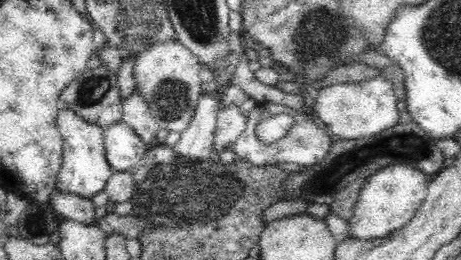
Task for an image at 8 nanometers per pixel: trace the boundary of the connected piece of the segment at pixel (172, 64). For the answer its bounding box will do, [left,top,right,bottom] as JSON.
[133,39,201,132]

